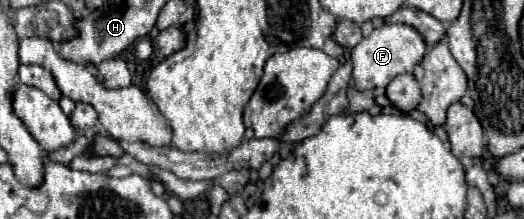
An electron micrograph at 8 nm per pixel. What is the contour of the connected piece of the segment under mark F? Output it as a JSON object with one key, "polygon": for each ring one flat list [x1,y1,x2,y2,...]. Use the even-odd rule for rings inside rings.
{"polygon":[[389,25,373,29,369,37,363,37,359,45,351,49,353,63,353,87,357,91,367,91,375,87,387,87,389,81,401,73,413,73,413,67,421,63,427,45,423,37,409,25]]}

